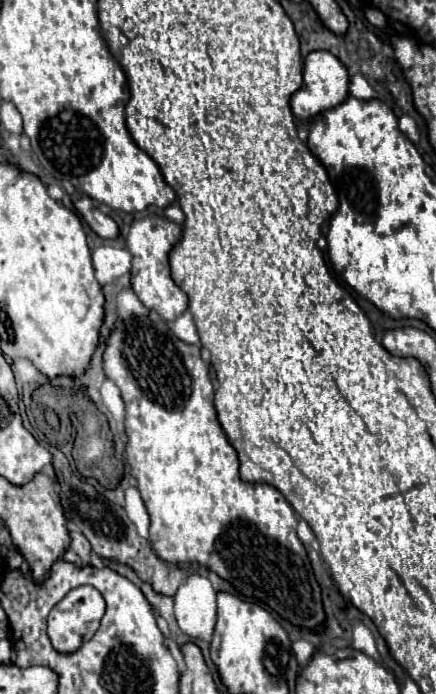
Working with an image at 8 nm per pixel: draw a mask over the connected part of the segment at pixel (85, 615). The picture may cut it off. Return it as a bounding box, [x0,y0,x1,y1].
[47,586,105,654]

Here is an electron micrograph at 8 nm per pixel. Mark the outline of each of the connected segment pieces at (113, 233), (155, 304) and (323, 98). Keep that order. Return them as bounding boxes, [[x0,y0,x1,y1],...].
[[75,196,119,240],[127,216,187,322],[291,50,349,122]]

